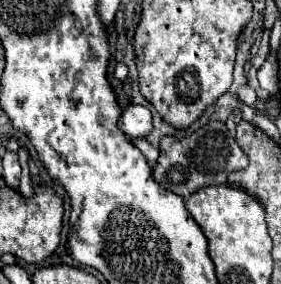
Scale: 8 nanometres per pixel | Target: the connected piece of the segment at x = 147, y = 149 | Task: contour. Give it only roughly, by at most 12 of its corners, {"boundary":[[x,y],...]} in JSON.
{"boundary":[[131,139],[131,143],[145,155],[153,167],[159,149],[147,139]]}

